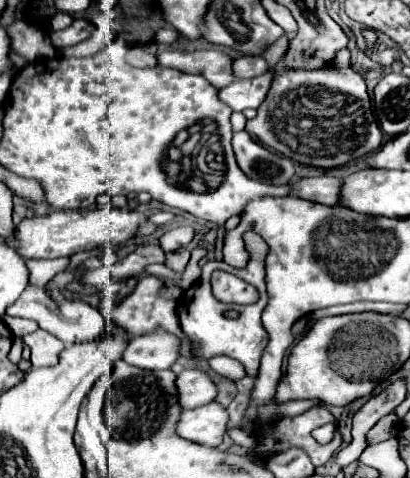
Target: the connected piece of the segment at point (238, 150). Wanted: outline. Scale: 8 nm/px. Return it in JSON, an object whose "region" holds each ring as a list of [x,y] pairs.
{"region":[[[245,131],[233,133],[233,149],[241,171],[255,181],[287,185],[295,175],[295,165],[291,159],[271,153],[267,147],[253,141]]]}

